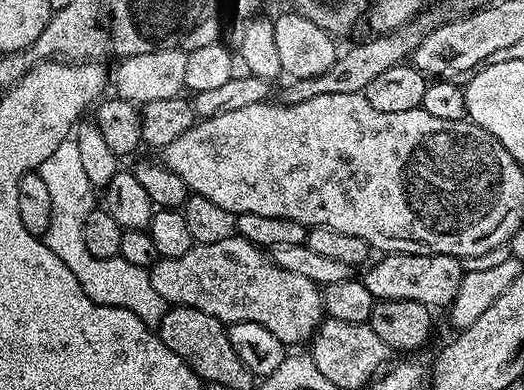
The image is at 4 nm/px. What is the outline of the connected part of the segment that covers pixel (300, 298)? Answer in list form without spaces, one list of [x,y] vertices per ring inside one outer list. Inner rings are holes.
[[[238,235],[221,239],[221,243],[192,244],[191,250],[180,257],[160,257],[149,272],[154,290],[168,306],[188,305],[197,311],[205,311],[205,315],[213,315],[219,323],[261,323],[261,327],[277,335],[277,339],[288,347],[299,345],[302,341],[303,344],[310,342],[325,319],[320,286],[314,285],[305,275],[295,275],[293,271],[277,267],[258,245]]]

